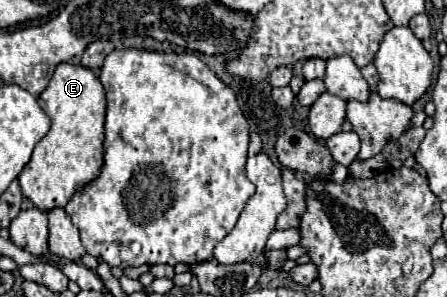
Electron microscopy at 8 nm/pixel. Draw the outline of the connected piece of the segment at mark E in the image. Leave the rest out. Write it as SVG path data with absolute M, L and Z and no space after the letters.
M61 62L49 86L39 94L39 106L51 118L51 130L37 142L31 160L19 174L23 194L33 200L39 210L65 206L73 192L91 182L103 166L103 124L105 124L105 92L91 68Z

